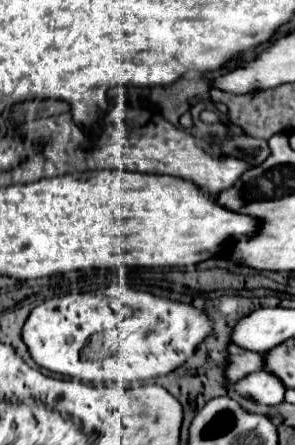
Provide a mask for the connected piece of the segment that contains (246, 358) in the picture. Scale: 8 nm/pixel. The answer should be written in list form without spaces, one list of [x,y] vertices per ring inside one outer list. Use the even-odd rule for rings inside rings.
[[[235,344],[227,346],[227,352],[229,352],[227,380],[231,380],[231,382],[237,382],[237,380],[245,378],[247,374],[251,374],[251,372],[255,372],[259,368],[265,368],[265,362],[263,362],[261,354],[237,348]]]

